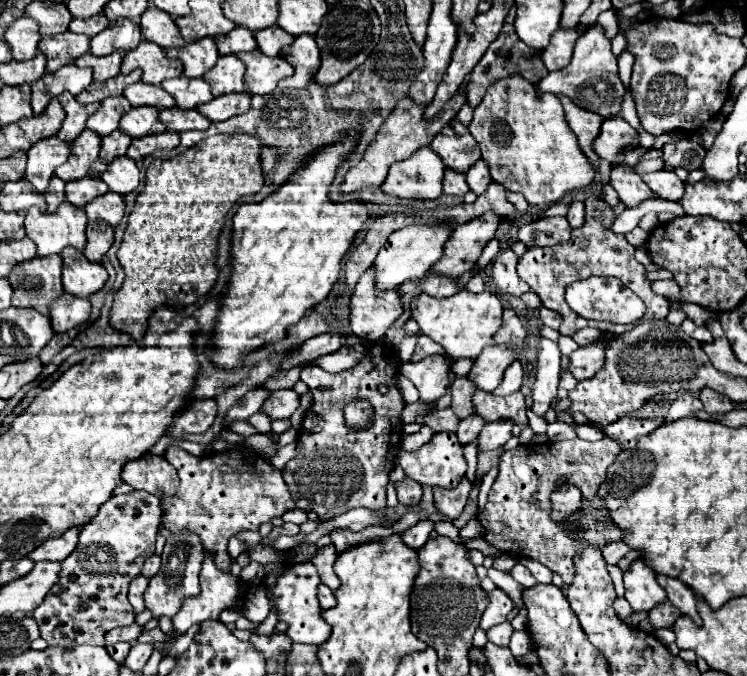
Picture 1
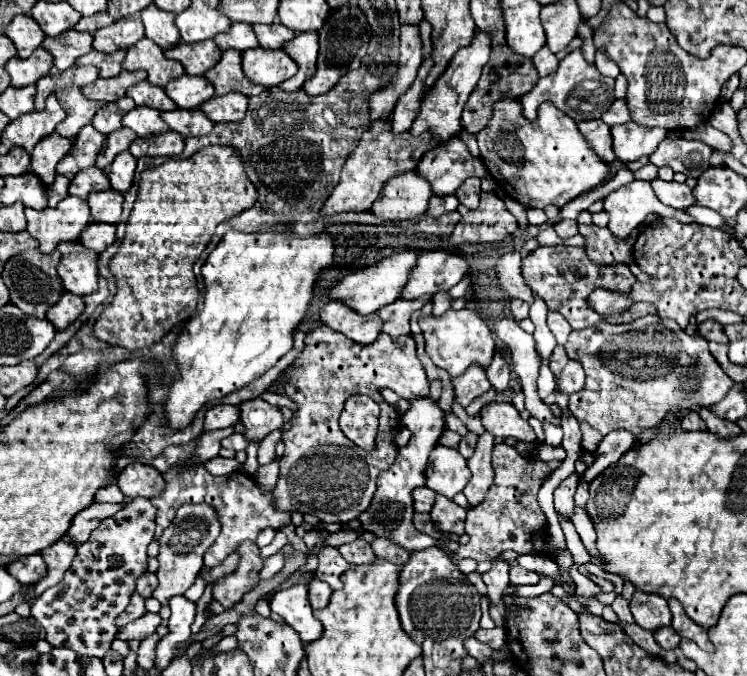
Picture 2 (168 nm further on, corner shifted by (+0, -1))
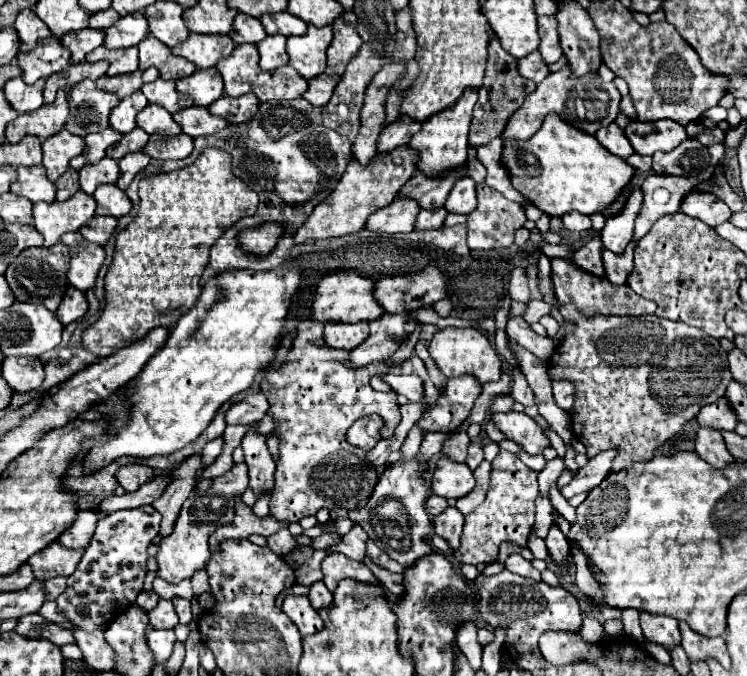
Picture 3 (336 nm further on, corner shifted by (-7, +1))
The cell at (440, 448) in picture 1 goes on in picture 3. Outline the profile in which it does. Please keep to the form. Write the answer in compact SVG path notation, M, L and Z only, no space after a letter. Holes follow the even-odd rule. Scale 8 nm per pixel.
M441 455L433 471L433 493L445 499L459 499L473 491L475 477L467 463L457 463L447 455Z

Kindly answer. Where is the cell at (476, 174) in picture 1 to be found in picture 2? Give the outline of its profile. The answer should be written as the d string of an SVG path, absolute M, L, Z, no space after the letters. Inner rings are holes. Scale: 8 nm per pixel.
M476 177L464 181L464 185L460 185L460 189L456 189L454 195L466 209L476 209L480 201L480 181Z

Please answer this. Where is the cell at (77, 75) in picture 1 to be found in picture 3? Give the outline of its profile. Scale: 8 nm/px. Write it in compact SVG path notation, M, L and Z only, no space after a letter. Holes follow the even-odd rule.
M104 60L97 61L96 63L87 63L87 77L89 79L99 79L99 77L105 75L108 67L109 63Z

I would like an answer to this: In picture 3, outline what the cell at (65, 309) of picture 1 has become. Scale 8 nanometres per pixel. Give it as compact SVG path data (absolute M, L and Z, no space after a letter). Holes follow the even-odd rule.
M69 287L67 295L63 297L63 303L59 305L55 315L63 325L69 325L69 323L81 319L87 313L87 309L89 309L89 303L85 299L85 293L75 287Z

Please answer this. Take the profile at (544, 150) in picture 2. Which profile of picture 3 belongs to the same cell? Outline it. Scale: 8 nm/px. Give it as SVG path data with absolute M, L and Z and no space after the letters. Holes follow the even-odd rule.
M547 115L541 129L529 137L527 141L521 139L505 139L503 143L503 153L501 153L501 163L507 169L507 175L513 183L513 187L537 209L541 209L547 215L565 215L569 211L579 211L585 215L591 215L595 211L603 211L613 199L619 195L619 191L629 183L633 177L633 167L619 159L617 155L611 155L599 141L585 131L575 129L569 121L565 121L561 115Z

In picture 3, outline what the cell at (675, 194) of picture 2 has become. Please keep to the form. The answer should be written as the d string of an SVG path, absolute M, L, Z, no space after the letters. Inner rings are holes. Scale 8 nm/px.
M689 191L683 197L681 211L691 217L701 219L709 227L715 227L731 217L731 211L725 205L725 201L721 201L713 193L697 193L697 191Z

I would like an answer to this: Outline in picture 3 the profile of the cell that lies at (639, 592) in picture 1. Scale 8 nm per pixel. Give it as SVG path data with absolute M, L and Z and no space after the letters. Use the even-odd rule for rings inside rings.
M641 611L641 629L645 639L659 643L665 649L671 649L675 647L675 643L681 643L677 619L671 619L667 615L653 615L647 611Z

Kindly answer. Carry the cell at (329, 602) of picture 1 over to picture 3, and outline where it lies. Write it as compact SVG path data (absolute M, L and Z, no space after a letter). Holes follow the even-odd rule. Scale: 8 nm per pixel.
M317 581L317 583L313 583L311 587L309 587L309 601L311 601L311 605L315 607L315 609L321 609L321 607L329 607L331 605L331 601L333 601L333 593L325 587L325 583L323 581Z

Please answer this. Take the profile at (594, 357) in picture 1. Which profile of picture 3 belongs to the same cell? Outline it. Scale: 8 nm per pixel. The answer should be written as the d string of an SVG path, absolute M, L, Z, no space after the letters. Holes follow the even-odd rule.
M569 379L553 381L553 397L561 409L569 411L573 407L573 399L575 399L575 383Z

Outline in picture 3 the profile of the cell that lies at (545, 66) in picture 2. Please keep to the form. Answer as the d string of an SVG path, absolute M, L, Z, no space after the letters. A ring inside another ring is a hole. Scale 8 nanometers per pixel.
M533 51L531 55L519 59L519 73L535 83L541 83L549 75L549 65L543 61L539 51Z

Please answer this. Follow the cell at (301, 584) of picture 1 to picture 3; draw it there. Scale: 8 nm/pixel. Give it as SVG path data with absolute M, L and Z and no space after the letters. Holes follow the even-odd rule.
M289 595L283 601L283 611L291 617L291 621L299 627L301 635L313 635L315 631L323 629L323 619L311 607L307 595Z

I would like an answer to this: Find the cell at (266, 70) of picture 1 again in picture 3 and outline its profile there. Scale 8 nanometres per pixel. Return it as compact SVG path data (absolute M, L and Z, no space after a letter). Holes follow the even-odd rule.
M268 35L257 44L257 50L259 57L261 57L259 67L263 71L275 71L281 65L289 63L289 55L287 55L287 49L285 49L283 35Z

